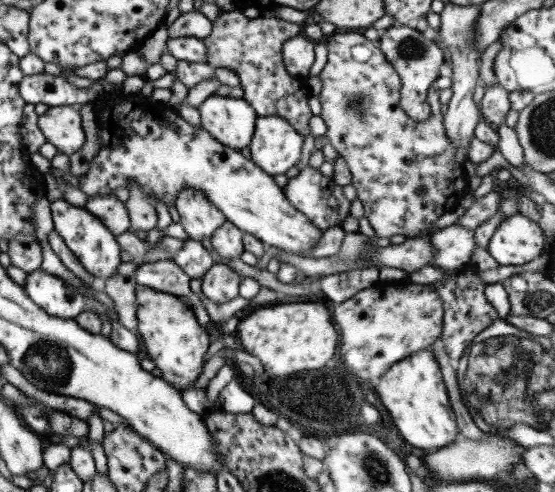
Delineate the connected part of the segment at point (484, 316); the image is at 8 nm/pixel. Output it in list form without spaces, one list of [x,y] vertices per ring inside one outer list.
[[[471,262],[461,265],[460,268],[442,272],[450,278],[444,282],[431,285],[441,299],[443,312],[442,332],[439,333],[437,340],[443,343],[443,349],[449,357],[463,362],[465,350],[473,337],[485,330],[491,322],[497,319],[497,316],[495,310],[484,298],[483,290],[486,285],[478,278],[477,270]]]

